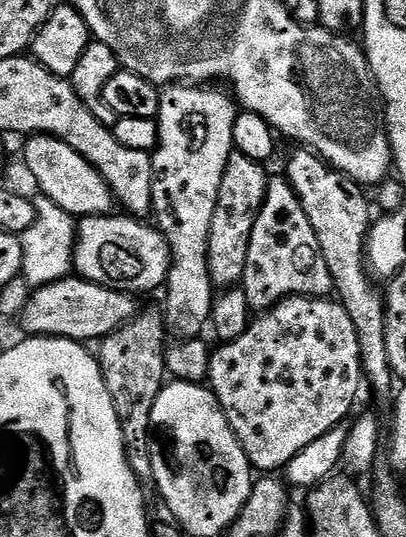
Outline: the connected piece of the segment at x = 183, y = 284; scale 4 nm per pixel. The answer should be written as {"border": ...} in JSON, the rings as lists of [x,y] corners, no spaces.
{"border":[[[170,84],[164,89],[161,90],[161,103],[159,104],[159,112],[157,113],[156,119],[157,119],[157,149],[152,151],[151,157],[153,159],[153,208],[151,211],[152,217],[157,217],[155,219],[155,225],[158,230],[161,231],[161,235],[167,240],[167,244],[169,245],[169,253],[171,255],[171,261],[169,264],[169,274],[167,277],[165,277],[165,284],[163,287],[163,295],[165,294],[165,306],[163,305],[163,317],[165,319],[165,329],[168,331],[170,335],[174,339],[180,340],[183,338],[195,338],[198,337],[202,333],[201,329],[208,327],[210,325],[212,316],[213,316],[213,300],[215,297],[215,287],[213,285],[213,281],[211,280],[211,272],[207,268],[207,244],[209,243],[209,233],[211,232],[211,216],[215,216],[215,200],[219,200],[219,184],[223,184],[223,172],[227,168],[227,160],[231,155],[234,154],[234,144],[233,144],[233,133],[235,132],[235,122],[237,115],[239,113],[238,107],[235,105],[234,99],[230,97],[228,93],[227,95],[224,94],[221,90],[213,90],[217,88],[210,88],[208,85],[205,84]]]}

